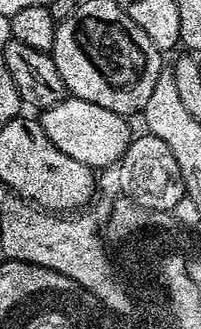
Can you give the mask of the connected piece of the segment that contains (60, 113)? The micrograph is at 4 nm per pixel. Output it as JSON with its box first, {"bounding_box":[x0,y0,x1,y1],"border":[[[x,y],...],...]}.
{"bounding_box":[38,96,134,168],"border":[[[71,96],[43,111],[38,121],[46,136],[50,136],[50,140],[59,150],[66,152],[66,156],[82,160],[82,164],[93,168],[115,167],[134,137],[133,131],[128,131],[129,119],[125,115],[110,112],[110,108],[98,108],[98,104],[90,104],[90,100]]]}

